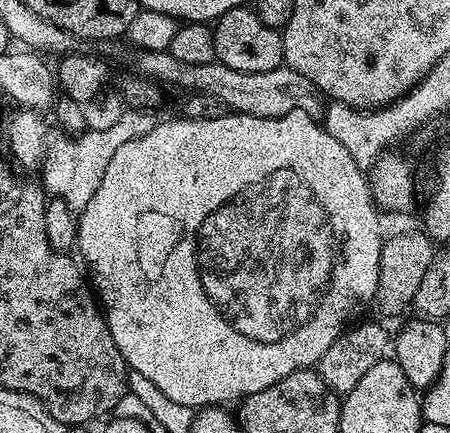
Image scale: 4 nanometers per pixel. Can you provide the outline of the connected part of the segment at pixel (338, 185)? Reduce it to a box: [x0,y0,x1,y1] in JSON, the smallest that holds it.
[76,109,383,409]

